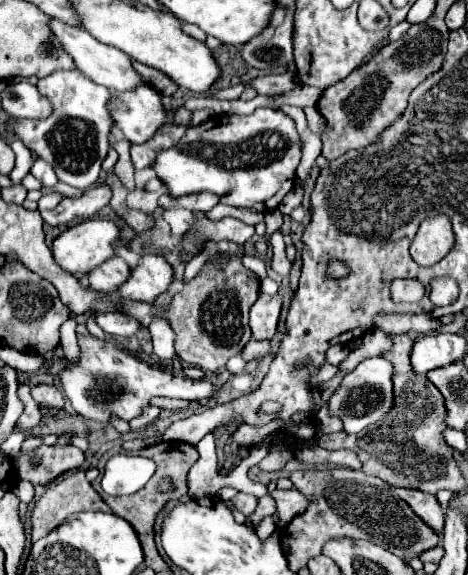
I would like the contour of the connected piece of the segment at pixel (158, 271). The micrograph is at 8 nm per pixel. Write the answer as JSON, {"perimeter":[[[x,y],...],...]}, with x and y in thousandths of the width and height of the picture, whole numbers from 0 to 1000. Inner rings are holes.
{"perimeter":[[[312,442],[299,449],[295,463],[282,466],[278,483],[252,504],[256,515],[278,522],[299,522],[325,529],[342,511],[359,504],[372,487],[372,470],[350,445]]]}

